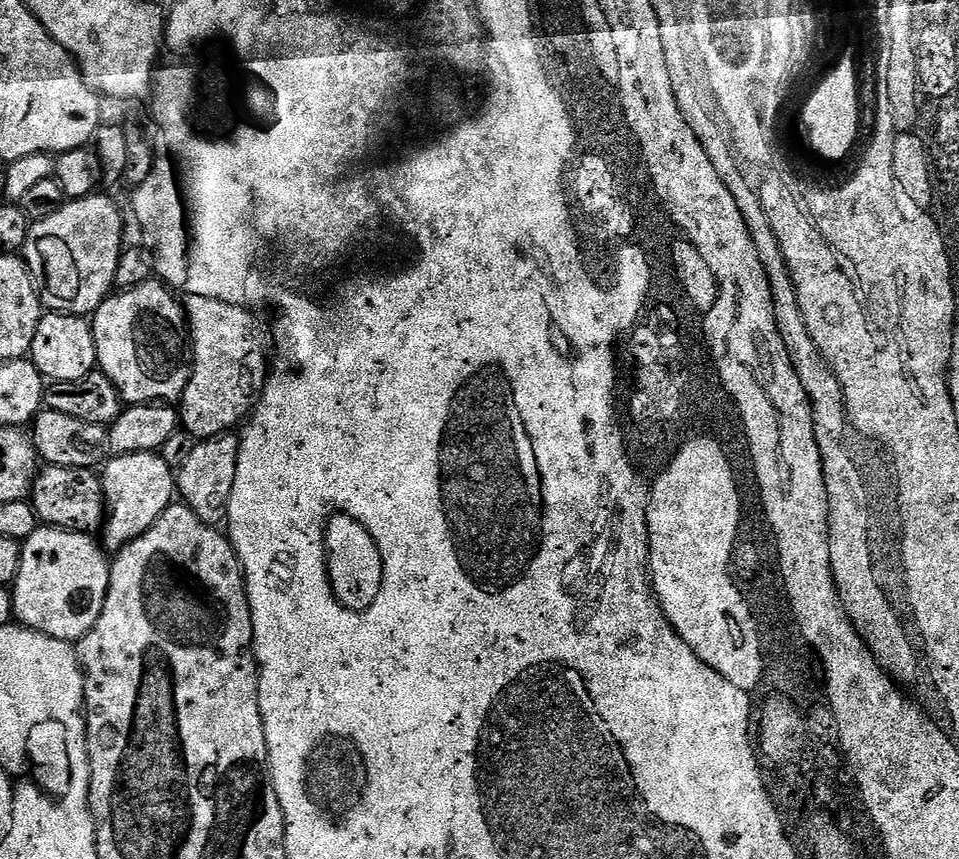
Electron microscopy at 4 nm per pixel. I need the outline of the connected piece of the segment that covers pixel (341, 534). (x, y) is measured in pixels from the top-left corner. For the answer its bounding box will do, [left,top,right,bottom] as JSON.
[320,515,384,616]

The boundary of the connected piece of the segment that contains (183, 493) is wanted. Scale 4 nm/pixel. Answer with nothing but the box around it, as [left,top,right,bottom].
[174,434,239,526]

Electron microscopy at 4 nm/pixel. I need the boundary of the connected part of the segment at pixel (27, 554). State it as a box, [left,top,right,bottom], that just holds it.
[11,526,109,642]

